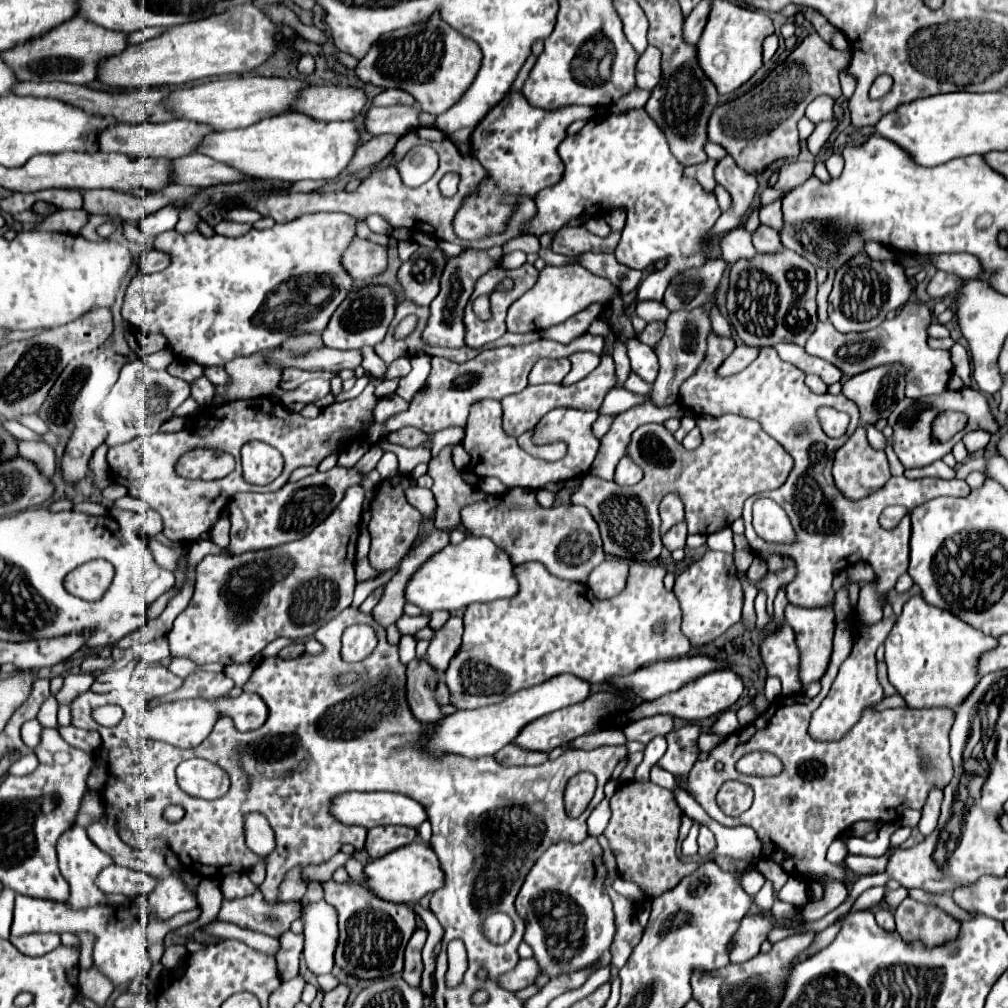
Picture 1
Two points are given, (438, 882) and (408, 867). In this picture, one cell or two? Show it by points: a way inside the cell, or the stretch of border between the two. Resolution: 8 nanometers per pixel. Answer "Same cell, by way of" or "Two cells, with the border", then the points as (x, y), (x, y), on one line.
Same cell, by way of (412, 864)

